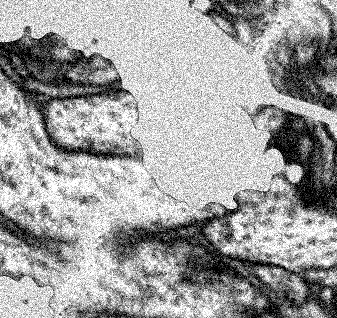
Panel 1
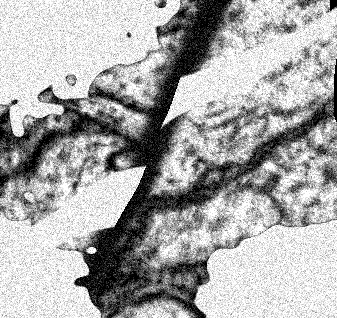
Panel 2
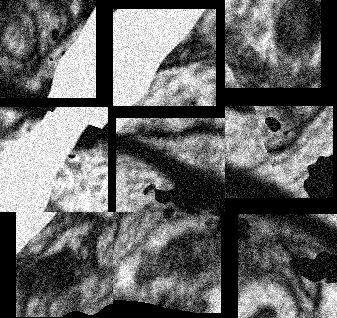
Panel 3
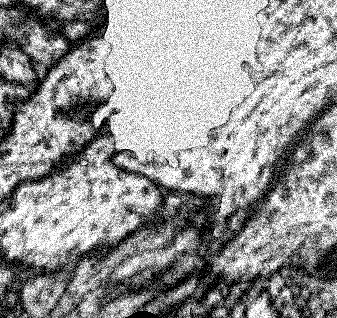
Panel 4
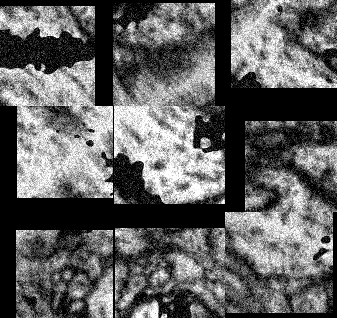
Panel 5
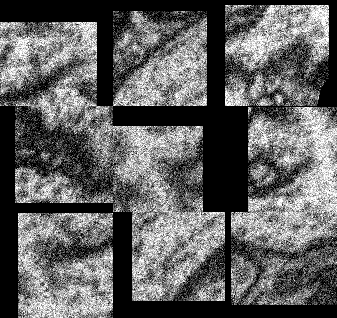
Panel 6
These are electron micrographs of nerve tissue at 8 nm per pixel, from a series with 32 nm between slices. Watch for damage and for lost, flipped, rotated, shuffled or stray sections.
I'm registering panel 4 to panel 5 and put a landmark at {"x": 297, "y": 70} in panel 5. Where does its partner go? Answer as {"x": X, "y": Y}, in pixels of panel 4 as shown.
{"x": 78, "y": 79}

